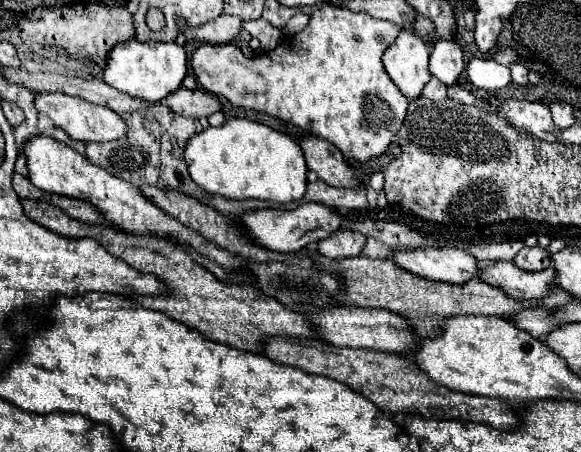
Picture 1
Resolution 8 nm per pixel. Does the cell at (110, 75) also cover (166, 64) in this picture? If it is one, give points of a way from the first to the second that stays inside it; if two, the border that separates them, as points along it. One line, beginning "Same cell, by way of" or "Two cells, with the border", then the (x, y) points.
Same cell, by way of (158, 76)

